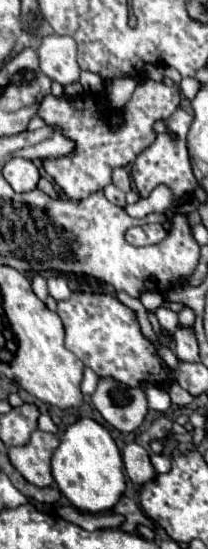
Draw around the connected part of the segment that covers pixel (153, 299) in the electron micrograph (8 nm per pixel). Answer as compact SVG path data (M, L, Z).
M143 291L143 293L139 295L139 301L145 305L147 311L153 313L153 311L163 303L163 295L161 295L161 293L155 293L155 291Z

